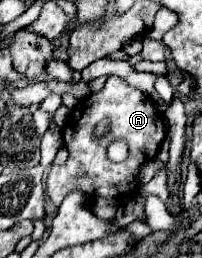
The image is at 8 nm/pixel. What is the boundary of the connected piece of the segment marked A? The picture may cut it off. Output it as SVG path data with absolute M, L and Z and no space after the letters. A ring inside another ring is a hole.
M109 77L101 91L79 99L77 107L69 115L63 127L63 145L69 151L69 159L65 165L51 167L45 183L45 195L53 205L61 205L71 191L81 191L91 201L111 199L115 203L125 203L135 195L131 187L135 173L143 163L155 159L165 133L163 113L157 103L149 95L127 85L121 77ZM105 119L109 119L109 131L99 137L95 129ZM113 139L125 139L129 143L129 157L123 163L113 163L105 155L105 149Z

